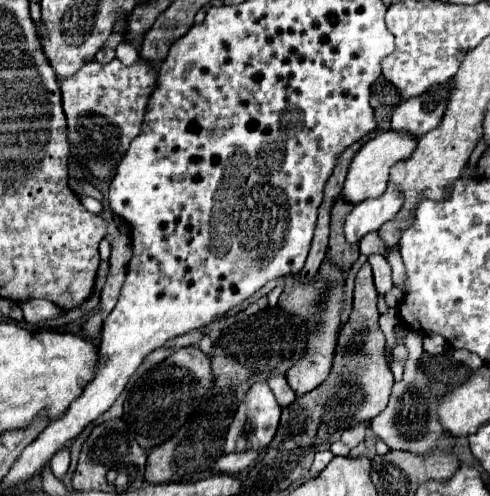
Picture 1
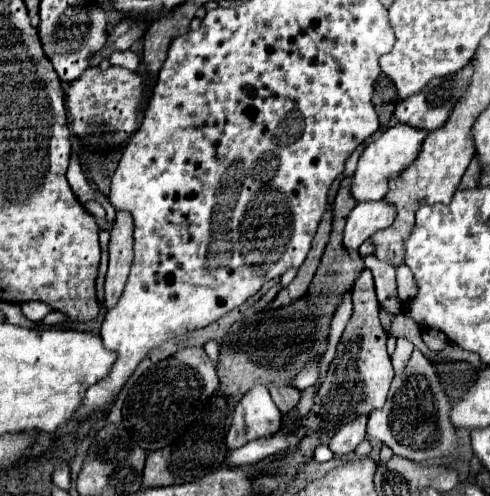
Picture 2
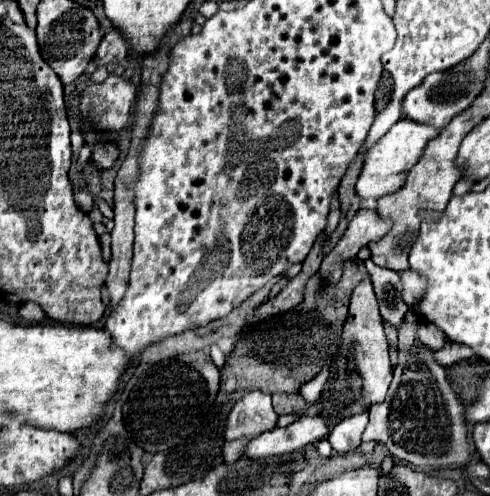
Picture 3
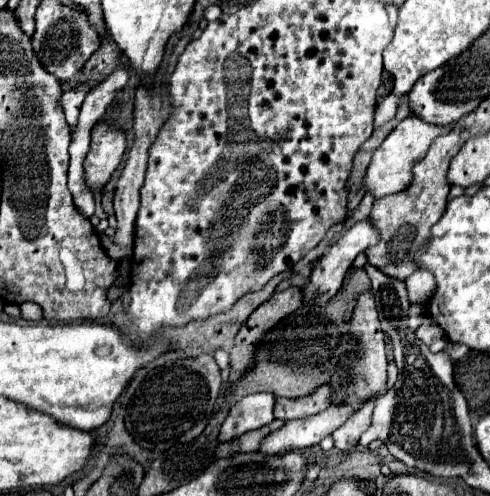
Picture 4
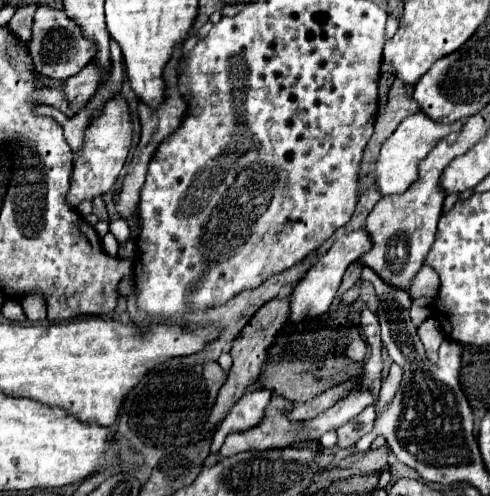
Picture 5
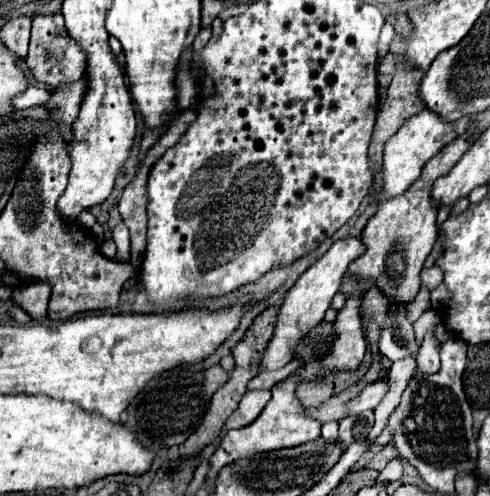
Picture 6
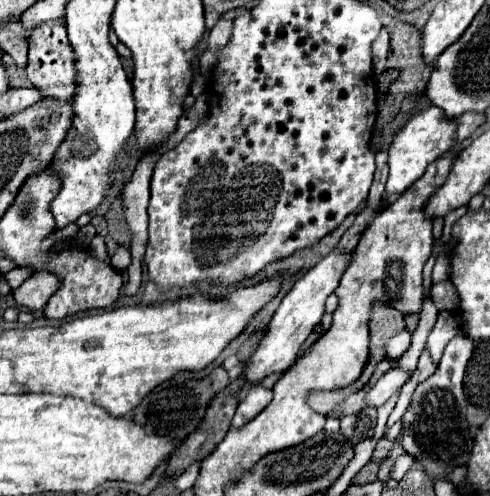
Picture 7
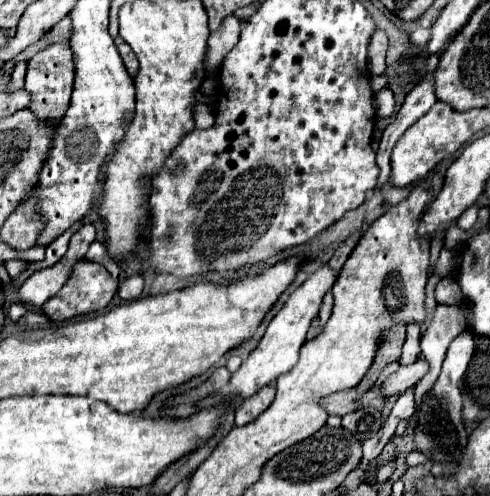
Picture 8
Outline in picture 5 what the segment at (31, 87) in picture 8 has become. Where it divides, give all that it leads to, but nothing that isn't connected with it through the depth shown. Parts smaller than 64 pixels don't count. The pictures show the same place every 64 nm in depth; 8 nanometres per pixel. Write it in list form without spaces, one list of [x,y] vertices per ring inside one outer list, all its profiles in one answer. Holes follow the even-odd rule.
[[[48,4],[38,6],[34,14],[32,40],[28,44],[28,50],[36,70],[50,80],[68,80],[96,56],[96,44],[82,36],[80,26],[74,20],[70,20],[62,8],[54,8]]]

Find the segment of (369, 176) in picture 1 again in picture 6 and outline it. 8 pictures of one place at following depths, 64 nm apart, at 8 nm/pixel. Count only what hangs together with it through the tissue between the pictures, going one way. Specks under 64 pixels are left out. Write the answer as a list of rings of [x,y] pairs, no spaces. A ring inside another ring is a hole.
[[[426,108],[420,114],[410,116],[384,146],[382,178],[384,178],[386,196],[392,198],[396,194],[404,194],[406,188],[410,188],[410,184],[414,180],[418,180],[422,164],[428,162],[430,156],[436,154],[440,148],[444,148],[448,142],[452,142],[452,138],[464,134],[468,124],[470,124],[470,118],[460,118],[454,124],[452,122],[444,122],[434,112],[428,112]]]

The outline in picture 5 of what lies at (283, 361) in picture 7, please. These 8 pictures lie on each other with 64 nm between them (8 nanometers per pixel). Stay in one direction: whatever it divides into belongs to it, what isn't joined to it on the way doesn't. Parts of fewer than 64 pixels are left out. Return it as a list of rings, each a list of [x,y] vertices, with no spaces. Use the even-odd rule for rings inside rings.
[[[358,228],[350,234],[344,234],[340,236],[332,248],[322,256],[318,258],[318,262],[308,270],[308,274],[298,282],[298,286],[294,288],[292,292],[292,304],[290,304],[290,320],[298,322],[306,316],[318,316],[318,314],[324,314],[328,312],[338,288],[340,288],[340,282],[342,282],[342,276],[346,272],[346,268],[358,260],[362,254],[366,254],[368,250],[372,248],[372,238],[368,236],[368,232],[364,228]]]

